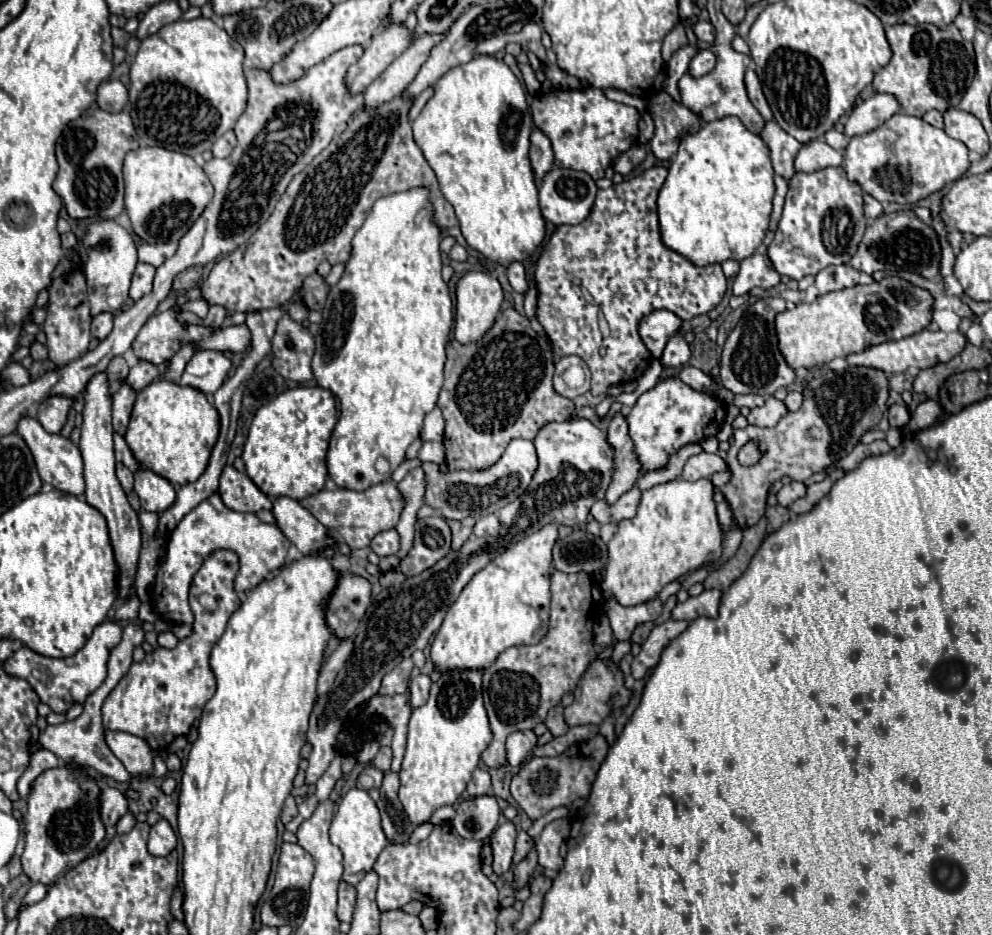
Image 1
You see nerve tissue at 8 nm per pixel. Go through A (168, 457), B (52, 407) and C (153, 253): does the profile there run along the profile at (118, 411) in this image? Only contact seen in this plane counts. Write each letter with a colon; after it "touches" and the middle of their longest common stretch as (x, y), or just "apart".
A: touches (130, 414)
B: apart
C: apart

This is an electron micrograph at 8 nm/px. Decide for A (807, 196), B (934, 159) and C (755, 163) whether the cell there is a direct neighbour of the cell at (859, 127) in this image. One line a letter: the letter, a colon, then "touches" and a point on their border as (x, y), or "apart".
A: apart
B: touches (876, 127)
C: apart

